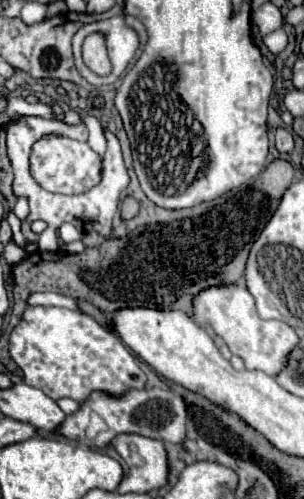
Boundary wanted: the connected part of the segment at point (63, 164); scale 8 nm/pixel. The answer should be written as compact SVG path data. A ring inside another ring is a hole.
M46 134L32 146L30 156L32 178L48 192L82 194L100 182L100 168L102 168L100 156L86 142L70 140L58 134Z

